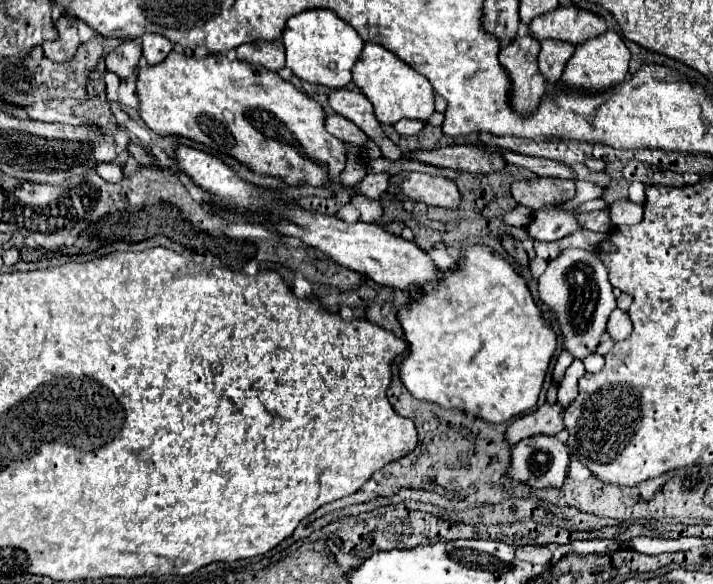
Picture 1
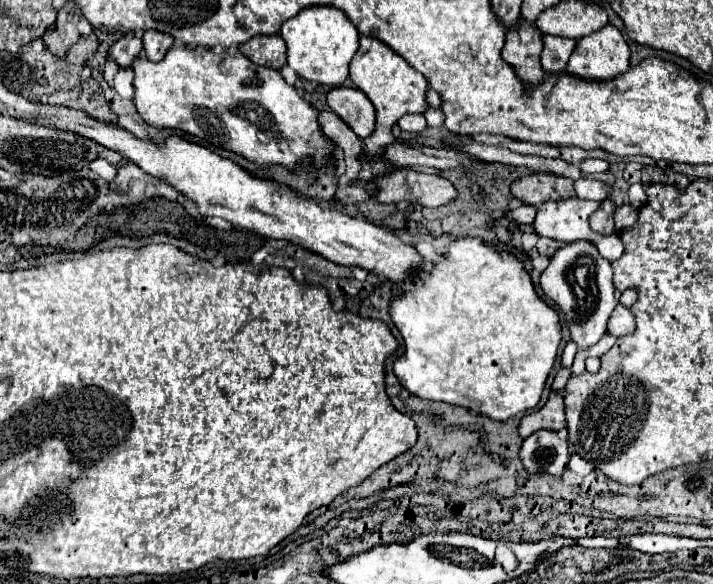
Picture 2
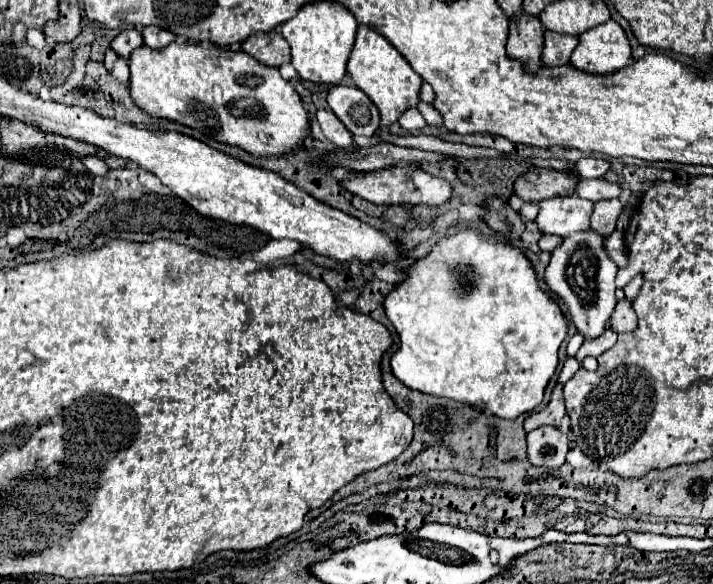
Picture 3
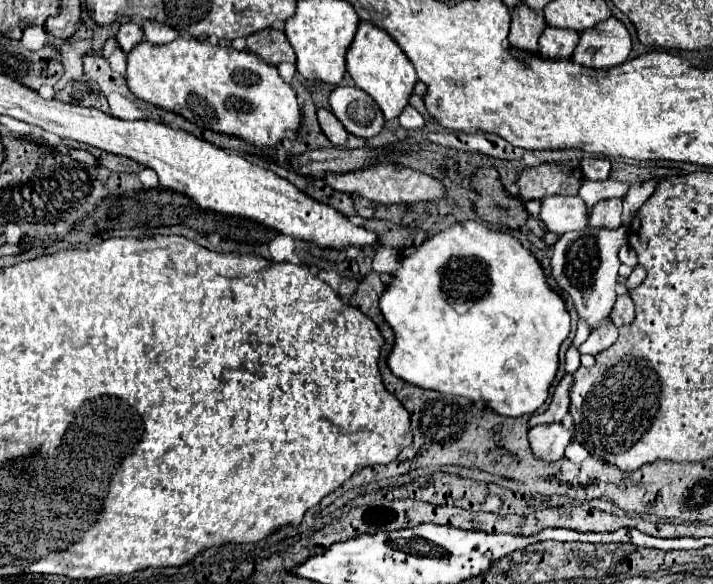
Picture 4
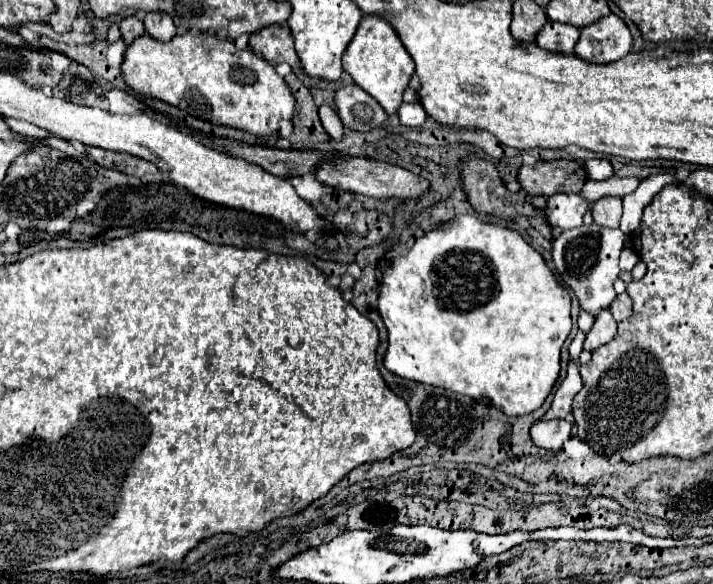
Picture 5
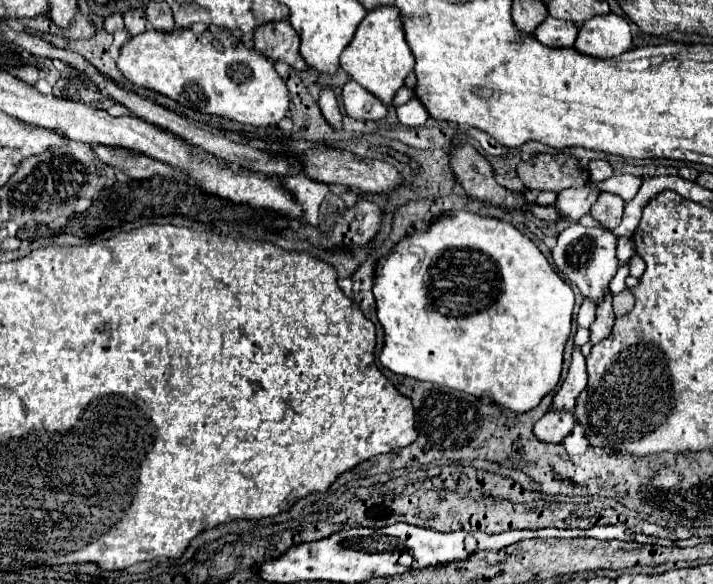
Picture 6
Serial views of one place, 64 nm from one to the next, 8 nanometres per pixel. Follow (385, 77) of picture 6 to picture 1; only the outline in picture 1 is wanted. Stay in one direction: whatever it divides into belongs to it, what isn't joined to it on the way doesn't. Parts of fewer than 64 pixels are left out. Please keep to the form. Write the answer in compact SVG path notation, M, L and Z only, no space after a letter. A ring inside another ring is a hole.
M364 44L360 58L352 68L352 82L376 108L380 124L396 124L400 118L418 118L426 122L434 112L434 90L428 78L412 70L412 66L380 44Z

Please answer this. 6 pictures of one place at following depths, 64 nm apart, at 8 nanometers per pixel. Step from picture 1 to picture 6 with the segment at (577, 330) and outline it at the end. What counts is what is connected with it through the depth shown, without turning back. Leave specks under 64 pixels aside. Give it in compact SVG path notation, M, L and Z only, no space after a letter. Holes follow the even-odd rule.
M572 224L558 234L558 244L552 250L552 258L558 270L580 288L584 298L600 302L608 290L608 282L618 272L616 236L602 228L584 228L580 224Z

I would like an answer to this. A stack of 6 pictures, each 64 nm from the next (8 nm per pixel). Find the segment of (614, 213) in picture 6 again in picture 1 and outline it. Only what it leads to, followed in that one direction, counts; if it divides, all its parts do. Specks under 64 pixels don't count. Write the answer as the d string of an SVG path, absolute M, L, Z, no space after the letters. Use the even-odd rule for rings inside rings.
M598 210L598 212L582 214L580 222L584 224L584 228L588 228L592 232L602 232L602 234L608 234L614 228L612 220L610 220L610 210Z

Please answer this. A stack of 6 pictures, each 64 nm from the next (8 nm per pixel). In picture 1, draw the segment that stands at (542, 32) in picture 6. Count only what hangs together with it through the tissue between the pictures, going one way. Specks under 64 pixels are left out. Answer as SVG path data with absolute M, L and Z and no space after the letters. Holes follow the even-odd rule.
M542 40L540 42L542 50L538 56L538 66L540 72L544 74L544 78L548 82L556 82L560 80L566 62L570 60L570 56L574 54L574 44L564 44L562 40Z

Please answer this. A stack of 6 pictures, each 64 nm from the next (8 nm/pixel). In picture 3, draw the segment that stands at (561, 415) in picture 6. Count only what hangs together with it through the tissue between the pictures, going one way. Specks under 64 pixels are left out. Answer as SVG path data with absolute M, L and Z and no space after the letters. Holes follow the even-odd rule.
M544 426L528 432L528 458L534 466L558 468L566 460L566 452L570 450L570 440L560 428Z

